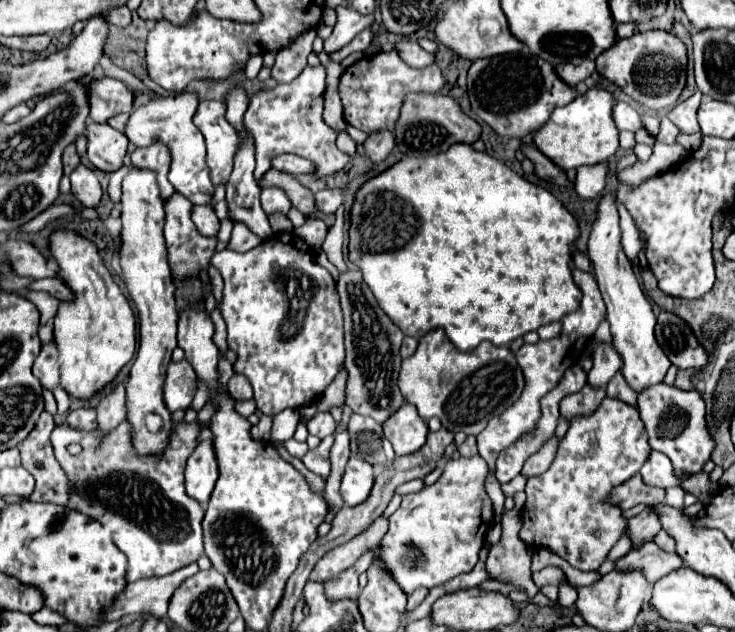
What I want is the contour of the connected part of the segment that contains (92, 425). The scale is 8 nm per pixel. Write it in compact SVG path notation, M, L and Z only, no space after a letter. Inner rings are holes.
M78 408L78 410L72 410L68 414L66 422L72 424L74 428L80 428L80 430L96 430L98 428L96 410L94 408Z

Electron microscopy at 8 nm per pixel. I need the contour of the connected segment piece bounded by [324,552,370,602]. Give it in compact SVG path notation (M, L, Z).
M366 552L352 568L348 568L346 572L342 572L336 580L332 582L326 582L324 590L326 590L326 598L328 600L344 600L344 598L350 598L350 600L356 600L358 598L358 576L368 570L370 566L370 552Z

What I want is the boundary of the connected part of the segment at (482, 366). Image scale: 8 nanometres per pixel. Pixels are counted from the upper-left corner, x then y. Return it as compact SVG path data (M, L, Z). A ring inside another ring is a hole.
M436 328L420 340L414 356L402 362L398 386L406 402L414 404L424 420L438 416L446 430L476 436L494 416L502 414L520 398L524 374L510 348L482 342L474 352L460 352L448 340L446 332Z

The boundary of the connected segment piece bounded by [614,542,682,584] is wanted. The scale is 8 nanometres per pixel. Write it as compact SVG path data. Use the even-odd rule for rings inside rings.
M654 542L644 544L638 550L630 550L626 556L618 558L614 564L614 570L618 572L632 572L642 570L644 578L654 584L662 576L666 576L672 570L678 570L682 566L682 560L676 554L662 552Z

